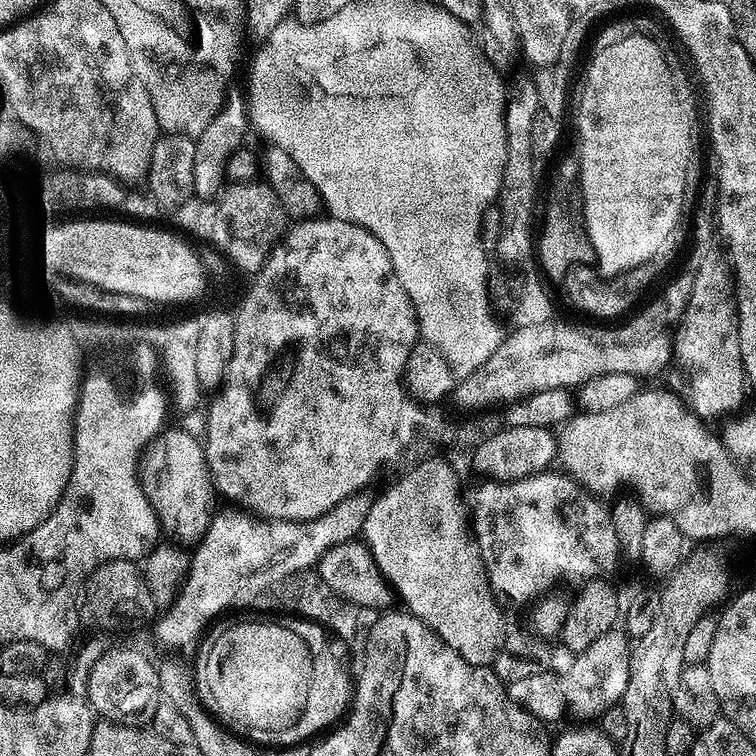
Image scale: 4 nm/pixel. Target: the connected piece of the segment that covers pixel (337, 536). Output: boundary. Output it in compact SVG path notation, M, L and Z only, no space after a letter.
M356 498L344 500L325 516L305 522L255 520L246 514L213 515L206 534L191 553L188 577L184 579L175 602L166 609L168 617L160 624L164 631L161 642L172 643L176 648L186 647L219 612L235 604L251 605L258 594L281 580L319 565L326 550L355 541L364 527L366 511L365 505L358 501Z

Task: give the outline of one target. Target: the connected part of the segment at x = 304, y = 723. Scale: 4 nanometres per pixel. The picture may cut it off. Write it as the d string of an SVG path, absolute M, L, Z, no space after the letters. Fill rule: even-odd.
M301 616L279 617L278 623L286 626L286 630L294 630L298 638L306 642L306 646L312 654L312 692L309 694L306 706L299 719L286 730L258 730L254 733L257 745L273 744L276 748L288 748L291 744L300 744L303 740L311 741L321 734L327 733L333 726L339 725L347 717L354 699L354 676L344 669L344 664L332 652L324 652L328 644L323 640L326 636L325 629L319 624L313 624L311 620L304 620ZM311 736L316 736L312 737ZM260 743L260 744L259 744Z

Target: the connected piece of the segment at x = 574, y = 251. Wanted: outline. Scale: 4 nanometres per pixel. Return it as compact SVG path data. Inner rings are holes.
M575 159L564 160L552 180L552 193L548 196L548 209L544 212L544 225L535 241L539 271L549 280L563 281L579 264L596 264L596 251L584 225L584 202L578 195L580 166Z

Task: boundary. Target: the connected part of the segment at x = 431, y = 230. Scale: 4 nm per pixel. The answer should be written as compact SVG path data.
M349 2L342 10L338 10L338 14L334 14L334 18L330 18L326 22L316 25L302 25L294 18L288 18L279 26L272 29L270 36L280 43L280 52L266 52L260 61L256 64L256 73L252 76L252 88L256 91L256 104L254 100L254 128L261 132L268 139L269 145L286 150L286 154L290 154L290 158L294 158L294 166L298 166L298 170L302 170L302 174L309 182L312 183L317 195L320 196L320 203L326 209L327 215L336 216L340 220L345 220L351 224L362 226L366 230L370 230L370 234L374 234L374 238L378 238L378 242L382 242L382 246L386 246L386 254L390 254L390 262L394 266L394 274L398 278L398 282L402 282L402 290L406 290L406 294L410 298L410 302L416 310L416 317L420 322L420 335L427 343L435 346L439 352L444 355L446 362L450 362L450 370L458 378L464 376L475 377L480 369L500 351L500 345L506 339L506 332L500 329L500 324L496 321L496 316L492 313L492 300L490 295L490 277L488 278L488 256L490 260L490 252L486 247L485 241L482 239L481 228L483 226L483 215L486 214L488 207L497 203L499 187L503 185L503 167L506 163L506 126L504 125L504 110L506 103L506 93L504 94L504 84L500 81L498 69L482 55L481 49L472 41L469 25L458 22L456 18L439 3L432 4L356 4Z

